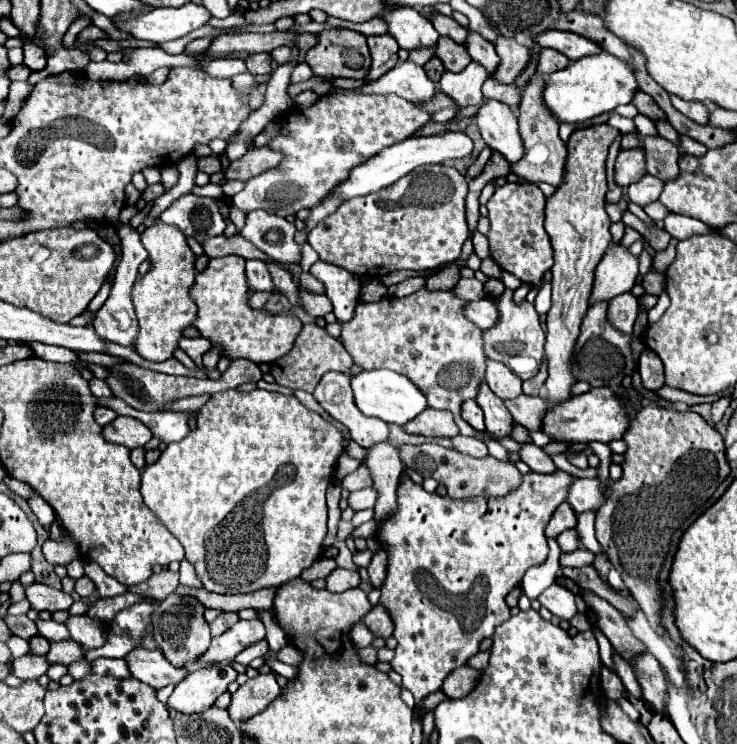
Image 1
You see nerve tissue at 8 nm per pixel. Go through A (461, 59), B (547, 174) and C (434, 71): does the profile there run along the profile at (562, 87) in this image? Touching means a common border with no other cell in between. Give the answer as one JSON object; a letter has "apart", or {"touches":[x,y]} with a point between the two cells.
{"A":"apart","B":{"touches":[545,101]},"C":"apart"}

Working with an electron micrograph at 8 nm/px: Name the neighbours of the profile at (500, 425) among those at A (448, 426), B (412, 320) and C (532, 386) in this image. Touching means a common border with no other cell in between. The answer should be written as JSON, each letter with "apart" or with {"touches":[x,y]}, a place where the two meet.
{"A":"apart","B":{"touches":[495,436]},"C":"apart"}

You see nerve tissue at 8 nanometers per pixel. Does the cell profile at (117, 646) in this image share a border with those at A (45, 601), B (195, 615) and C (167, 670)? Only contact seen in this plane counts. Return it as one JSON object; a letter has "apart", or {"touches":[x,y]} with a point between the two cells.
{"A":"apart","B":{"touches":[151,615]},"C":{"touches":[132,650]}}

